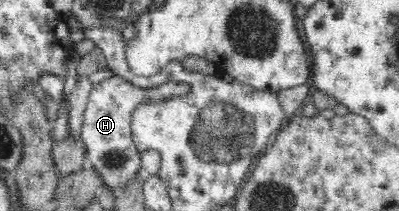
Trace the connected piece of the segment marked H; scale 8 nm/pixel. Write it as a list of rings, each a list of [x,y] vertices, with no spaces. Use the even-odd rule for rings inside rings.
[[[116,75],[93,84],[84,114],[81,140],[85,147],[85,165],[98,173],[102,179],[102,186],[106,185],[116,195],[122,193],[132,182],[138,181],[141,150],[135,146],[131,128],[131,115],[136,105],[140,101],[150,101],[154,97],[156,101],[160,101],[172,95],[185,95],[187,92],[188,84],[182,82],[164,82],[155,90],[140,90]]]

